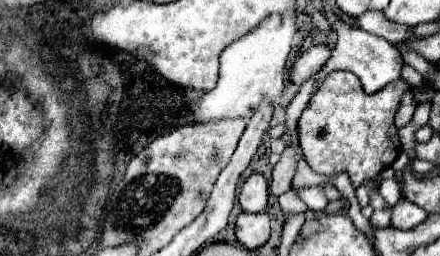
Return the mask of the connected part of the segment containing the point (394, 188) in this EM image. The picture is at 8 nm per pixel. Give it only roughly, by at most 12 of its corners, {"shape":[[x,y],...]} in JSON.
{"shape":[[382,179],[380,195],[388,205],[400,201],[396,179]]}

